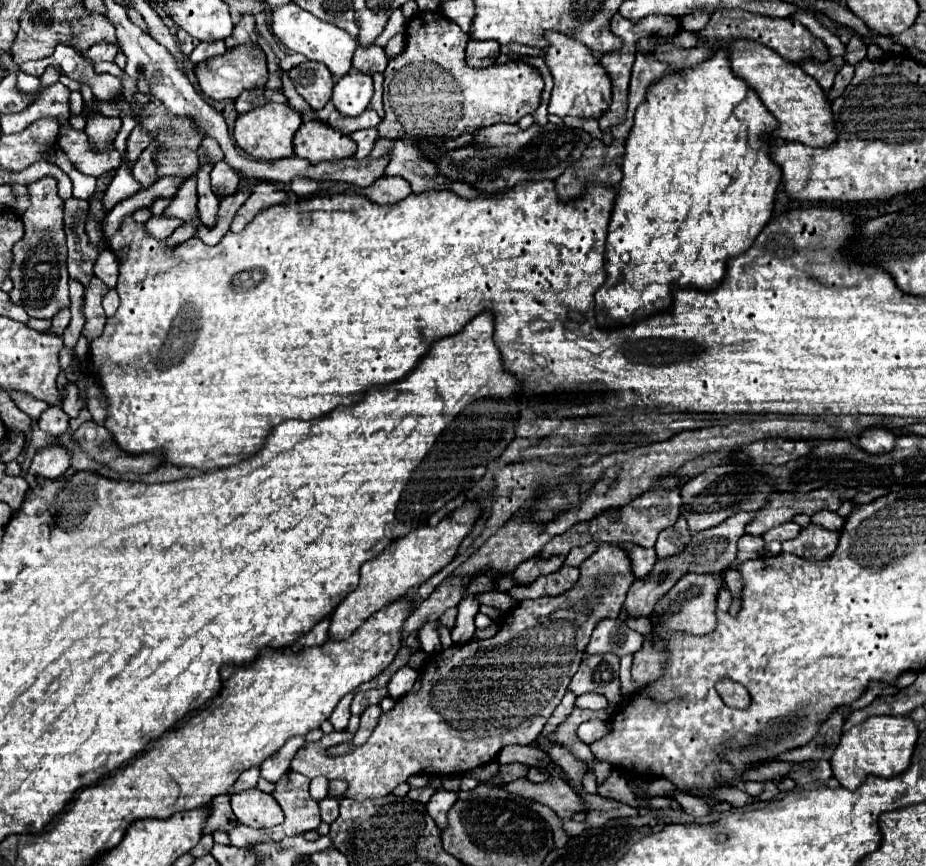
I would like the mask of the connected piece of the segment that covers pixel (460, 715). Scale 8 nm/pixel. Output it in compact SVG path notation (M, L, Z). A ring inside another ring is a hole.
M602 544L588 560L584 560L584 562L580 564L580 578L578 578L578 582L576 582L566 594L562 594L562 596L544 596L544 598L538 598L538 600L522 600L522 602L518 602L518 606L512 610L512 614L506 614L506 618L504 618L504 622L502 622L502 626L500 626L500 630L498 630L498 634L496 634L494 638L488 638L488 640L470 640L470 642L460 644L460 646L454 644L454 646L450 646L448 650L442 650L442 652L432 654L432 656L430 656L430 662L428 662L426 668L422 670L422 686L420 686L420 690L418 690L418 692L408 692L408 694L404 694L404 696L396 702L396 706L394 706L390 712L384 712L384 714L380 716L380 722L378 722L378 726L374 728L372 736L370 736L362 746L358 746L358 748L354 748L354 750L350 750L348 754L342 754L342 756L330 756L330 754L328 754L328 748L338 746L338 744L344 744L344 742L352 742L352 734L347 730L332 731L329 734L324 734L318 742L306 742L306 744L296 752L296 756L292 758L290 770L300 772L300 774L304 774L304 776L308 776L308 778L324 776L324 778L328 778L328 780L344 780L344 782L348 782L348 788L346 788L344 796L362 802L362 800L366 800L366 798L380 798L380 796L392 794L392 790L394 790L396 786L400 786L402 782L406 782L406 780L408 780L410 776L414 776L414 774L426 774L426 776L454 776L454 774L462 774L462 772L468 774L468 772L474 770L474 768L480 768L480 766L486 766L488 762L494 762L496 756L498 756L498 752L500 752L504 746L508 746L508 744L532 744L532 742L536 742L536 738L540 736L544 724L548 722L548 718L552 716L554 708L560 704L562 696L566 694L568 684L570 684L572 676L576 674L576 670L578 670L578 666L580 666L582 654L584 654L584 650L586 650L586 644L590 642L592 630L596 628L596 624L598 624L602 618L618 618L620 608L622 608L622 602L624 602L626 592L628 592L628 588L632 586L632 582L634 582L634 574L630 572L630 560L628 560L626 552L624 552L622 548L618 548L618 546L614 546L614 544Z

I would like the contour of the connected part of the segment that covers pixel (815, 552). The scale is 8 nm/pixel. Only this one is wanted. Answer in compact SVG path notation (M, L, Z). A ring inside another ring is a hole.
M810 524L795 539L782 543L782 552L792 553L810 561L819 561L833 554L840 534Z

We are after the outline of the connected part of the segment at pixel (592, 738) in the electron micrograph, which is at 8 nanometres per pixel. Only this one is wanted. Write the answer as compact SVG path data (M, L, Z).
M588 720L578 726L578 736L584 744L592 744L604 736L610 734L610 722L608 720Z

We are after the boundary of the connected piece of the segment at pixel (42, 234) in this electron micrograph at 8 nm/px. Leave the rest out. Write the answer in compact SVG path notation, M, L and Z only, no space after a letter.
M44 176L28 184L32 196L30 208L24 212L24 238L14 246L14 262L10 278L14 290L10 300L26 308L26 314L32 318L54 318L58 310L70 306L68 294L68 270L66 270L66 234L64 234L64 202L58 196L58 180Z

